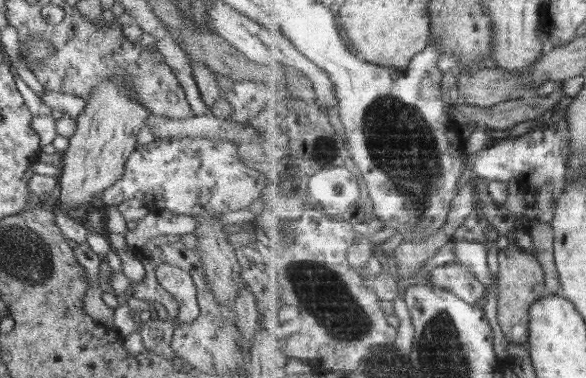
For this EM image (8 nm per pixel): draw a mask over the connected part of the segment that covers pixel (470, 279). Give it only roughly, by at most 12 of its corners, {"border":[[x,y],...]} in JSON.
{"border":[[467,265],[433,268],[425,282],[450,289],[483,307],[488,287]]}

